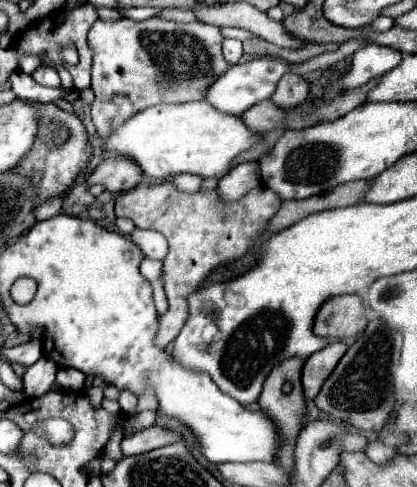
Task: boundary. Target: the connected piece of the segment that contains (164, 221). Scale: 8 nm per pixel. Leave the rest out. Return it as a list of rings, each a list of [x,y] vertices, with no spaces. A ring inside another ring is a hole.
[[[141,181],[133,189],[115,199],[115,215],[127,217],[139,229],[153,229],[169,241],[169,253],[163,259],[165,293],[169,311],[161,315],[161,329],[157,347],[169,347],[179,335],[187,319],[187,295],[217,267],[227,261],[239,259],[261,237],[267,221],[279,211],[281,199],[267,187],[251,189],[237,201],[223,201],[217,189],[185,193],[171,181]]]

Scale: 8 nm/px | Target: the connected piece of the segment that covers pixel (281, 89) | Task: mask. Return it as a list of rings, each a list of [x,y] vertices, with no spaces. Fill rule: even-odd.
[[[285,73],[271,97],[271,101],[275,105],[279,105],[281,109],[295,109],[305,105],[307,101],[307,93],[309,93],[309,83],[303,81],[299,75],[293,73]]]

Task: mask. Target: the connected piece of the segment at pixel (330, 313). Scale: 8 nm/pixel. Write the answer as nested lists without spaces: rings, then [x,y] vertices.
[[[357,295],[329,299],[317,313],[313,333],[323,339],[343,341],[359,335],[367,327],[365,307]]]

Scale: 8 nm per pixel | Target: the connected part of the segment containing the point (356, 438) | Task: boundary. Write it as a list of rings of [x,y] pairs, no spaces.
[[[347,433],[341,441],[341,449],[343,451],[363,451],[367,439],[363,435],[355,435],[355,433]]]

